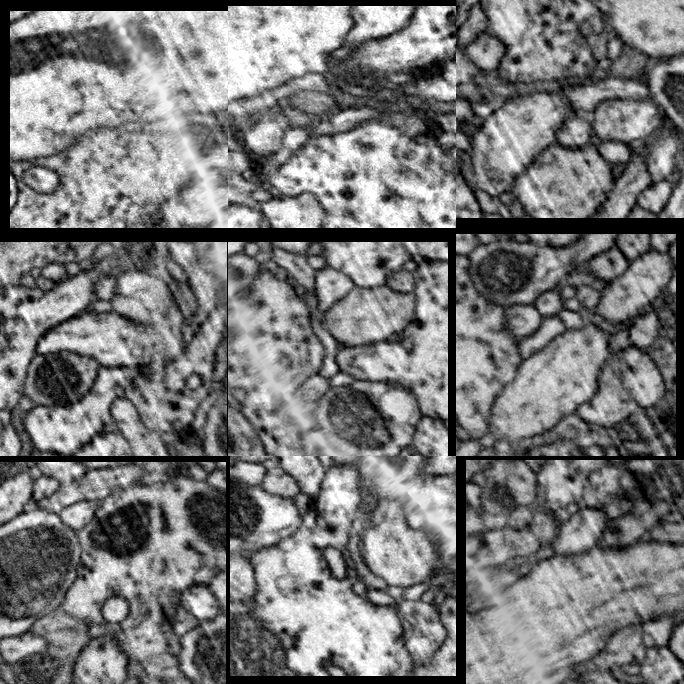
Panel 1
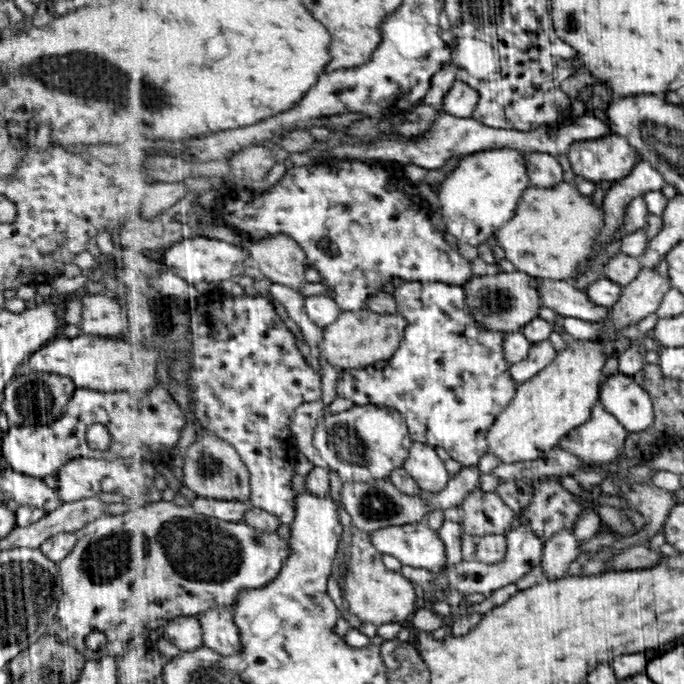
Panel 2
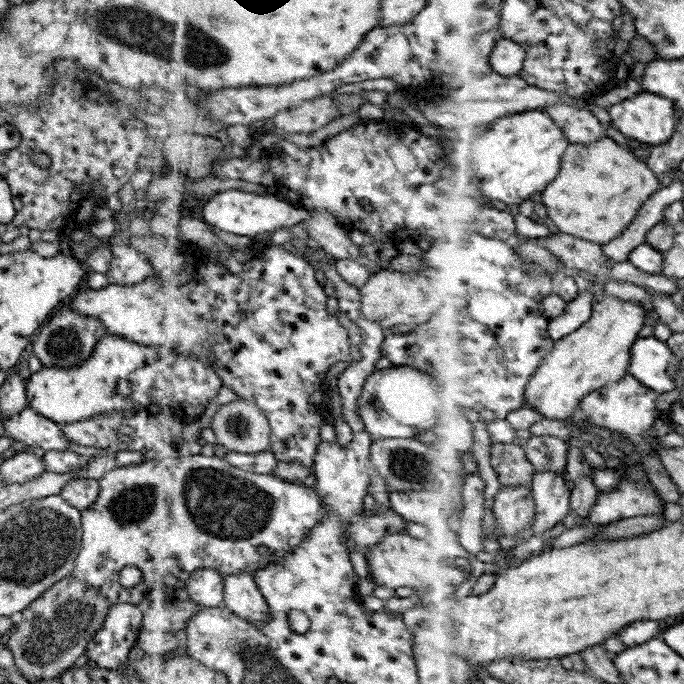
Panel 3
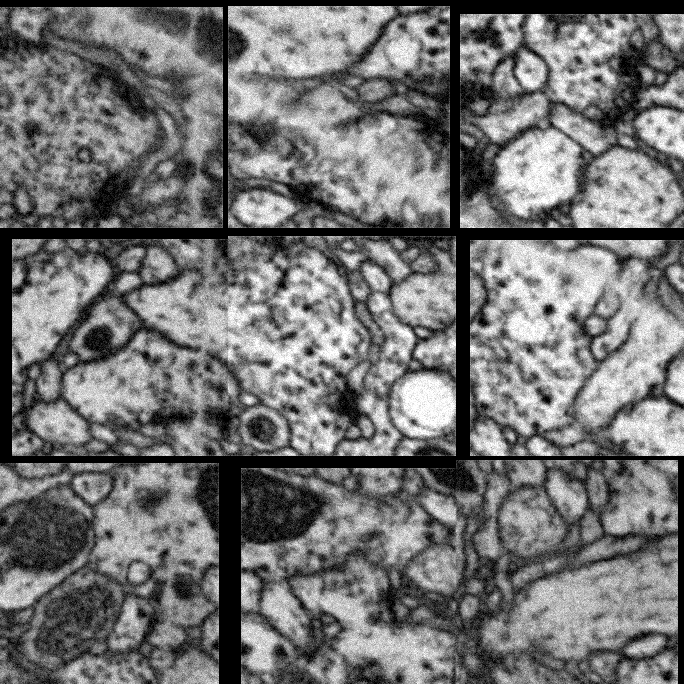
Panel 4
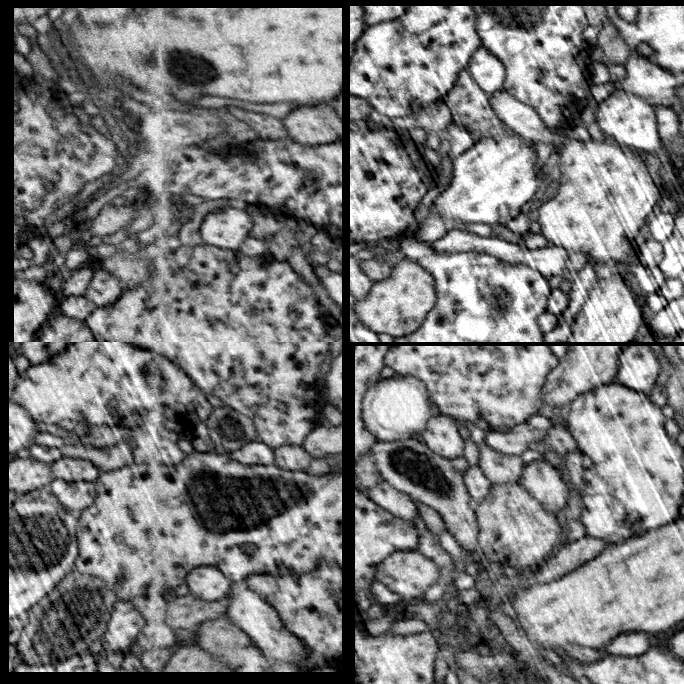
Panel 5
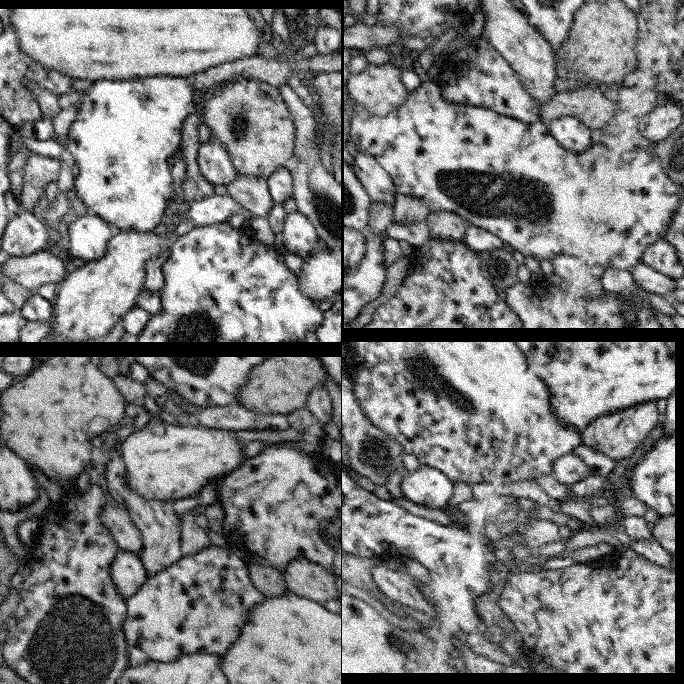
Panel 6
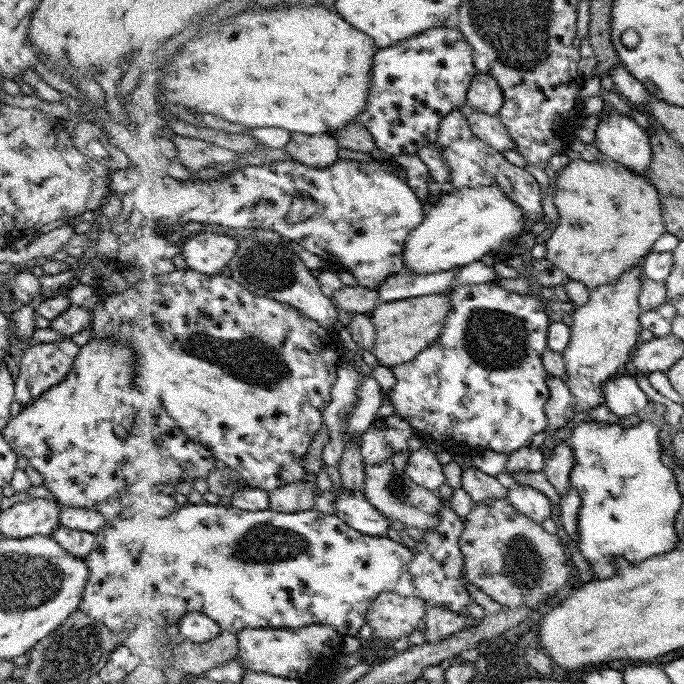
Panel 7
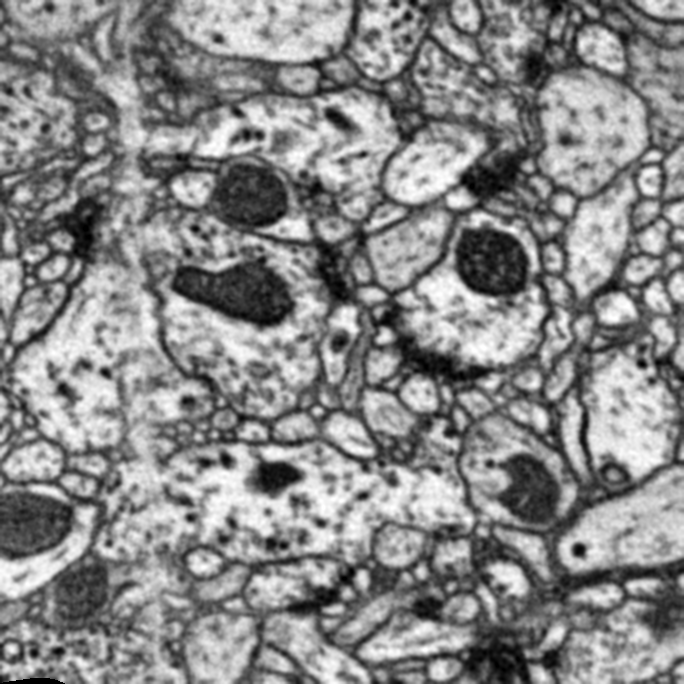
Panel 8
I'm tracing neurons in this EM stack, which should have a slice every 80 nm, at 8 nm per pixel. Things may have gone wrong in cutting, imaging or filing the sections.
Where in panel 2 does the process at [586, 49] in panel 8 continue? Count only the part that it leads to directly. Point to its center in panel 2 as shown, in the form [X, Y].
[612, 158]

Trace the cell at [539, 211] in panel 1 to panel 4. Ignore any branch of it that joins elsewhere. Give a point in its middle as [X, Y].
[631, 202]

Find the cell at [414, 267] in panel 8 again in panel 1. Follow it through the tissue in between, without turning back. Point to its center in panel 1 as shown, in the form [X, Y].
[368, 317]

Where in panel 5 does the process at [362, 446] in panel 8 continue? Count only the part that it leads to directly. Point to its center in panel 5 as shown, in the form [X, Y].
[397, 503]

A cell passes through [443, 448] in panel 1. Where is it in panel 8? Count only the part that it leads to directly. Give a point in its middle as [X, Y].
[420, 392]

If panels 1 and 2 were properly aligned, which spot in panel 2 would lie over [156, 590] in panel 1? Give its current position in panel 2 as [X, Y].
[140, 620]

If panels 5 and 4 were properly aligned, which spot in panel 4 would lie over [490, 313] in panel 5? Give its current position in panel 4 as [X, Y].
[543, 316]

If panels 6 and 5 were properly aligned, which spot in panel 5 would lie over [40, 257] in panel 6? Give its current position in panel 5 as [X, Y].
[672, 332]

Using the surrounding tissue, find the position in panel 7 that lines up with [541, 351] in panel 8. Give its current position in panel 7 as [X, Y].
[545, 433]

